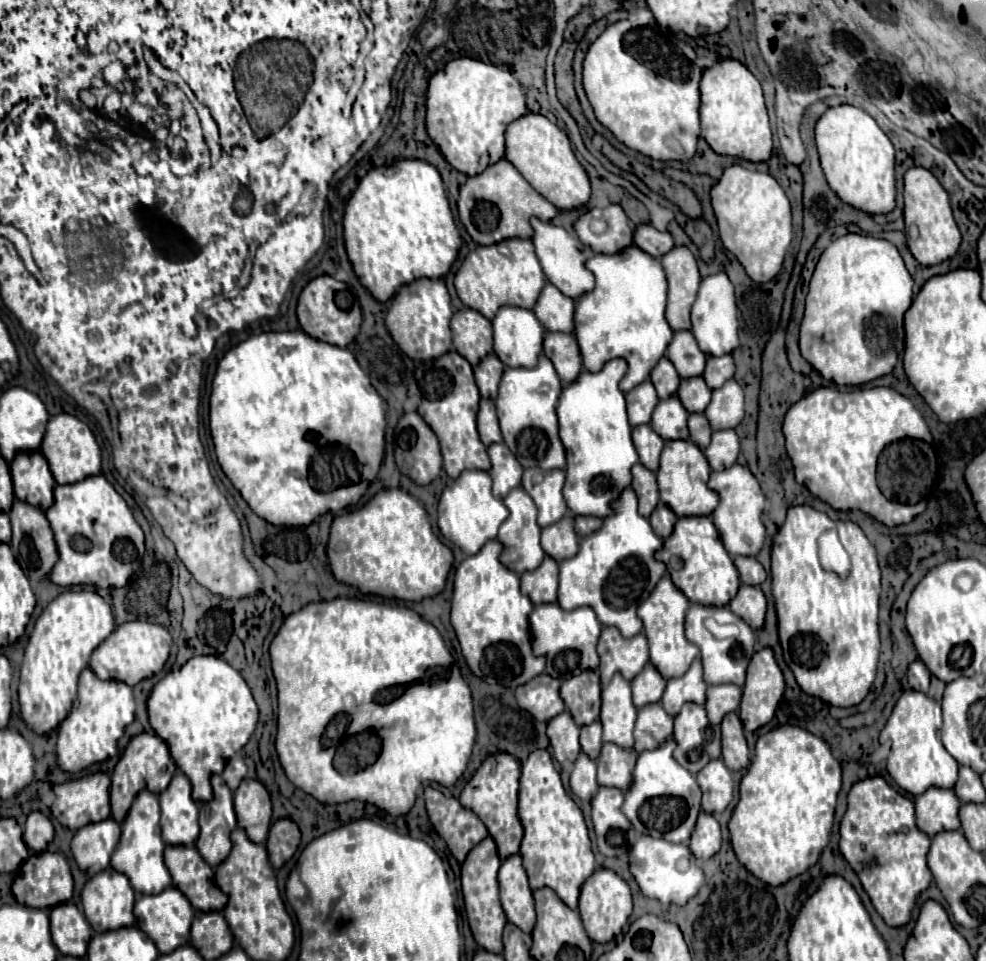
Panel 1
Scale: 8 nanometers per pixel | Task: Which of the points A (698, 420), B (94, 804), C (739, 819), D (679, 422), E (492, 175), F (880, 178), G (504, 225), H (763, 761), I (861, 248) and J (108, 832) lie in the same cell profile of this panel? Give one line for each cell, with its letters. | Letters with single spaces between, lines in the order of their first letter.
A
B
C H
D
E G
F
I
J

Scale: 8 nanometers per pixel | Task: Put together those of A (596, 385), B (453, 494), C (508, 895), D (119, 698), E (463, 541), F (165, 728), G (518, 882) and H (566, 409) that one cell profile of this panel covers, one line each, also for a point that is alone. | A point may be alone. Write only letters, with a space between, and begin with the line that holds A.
A H
B E
C G
D
F

